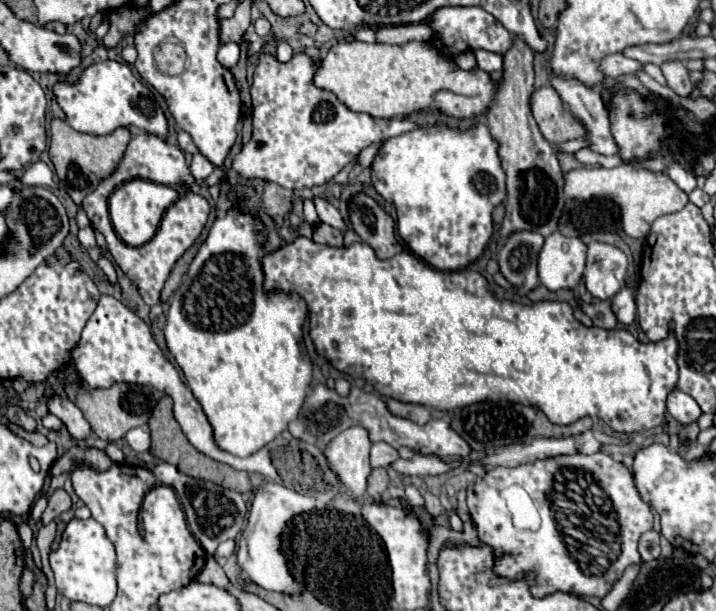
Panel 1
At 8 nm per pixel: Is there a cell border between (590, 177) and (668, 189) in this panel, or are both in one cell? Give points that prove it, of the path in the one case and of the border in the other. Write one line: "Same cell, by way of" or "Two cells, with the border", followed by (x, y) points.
Same cell, by way of (630, 191)

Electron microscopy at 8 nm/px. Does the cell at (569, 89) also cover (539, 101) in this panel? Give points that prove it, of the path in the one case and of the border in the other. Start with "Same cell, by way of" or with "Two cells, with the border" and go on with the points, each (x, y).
Two cells, with the border (549, 84), (560, 93), (564, 104), (567, 104), (567, 107), (571, 109), (571, 113), (584, 125), (584, 128), (587, 128), (586, 139)

